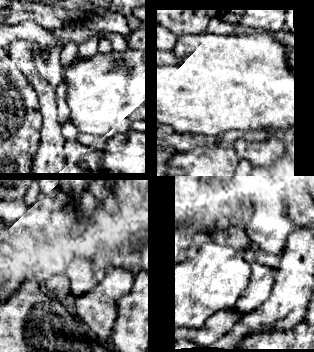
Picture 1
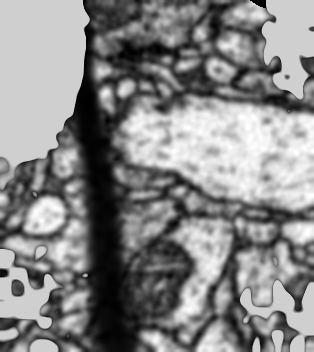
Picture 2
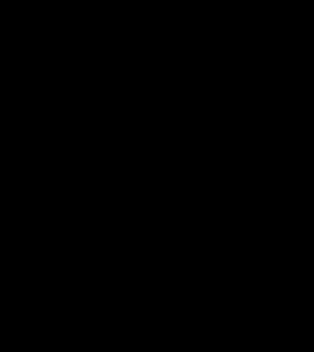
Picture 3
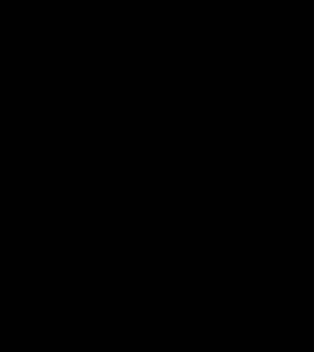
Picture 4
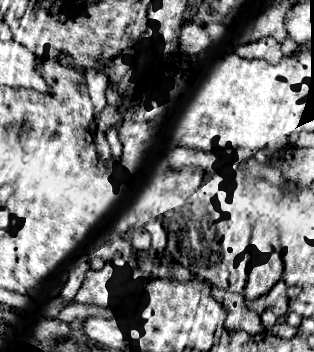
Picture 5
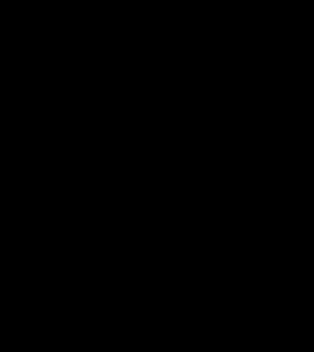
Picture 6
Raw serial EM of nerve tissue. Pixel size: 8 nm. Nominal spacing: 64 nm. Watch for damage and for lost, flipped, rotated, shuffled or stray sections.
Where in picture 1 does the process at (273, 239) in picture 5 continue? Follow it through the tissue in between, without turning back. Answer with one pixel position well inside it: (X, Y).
(303, 258)

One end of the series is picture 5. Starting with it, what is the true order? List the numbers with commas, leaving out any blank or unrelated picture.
5, 2, 1

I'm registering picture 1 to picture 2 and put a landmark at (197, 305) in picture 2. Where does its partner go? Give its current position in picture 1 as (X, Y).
(275, 208)

